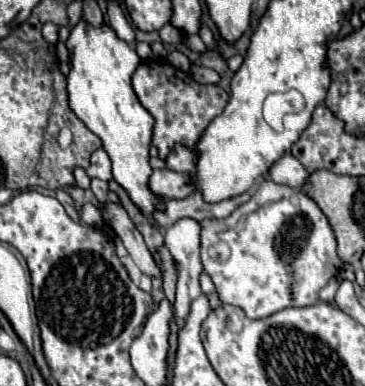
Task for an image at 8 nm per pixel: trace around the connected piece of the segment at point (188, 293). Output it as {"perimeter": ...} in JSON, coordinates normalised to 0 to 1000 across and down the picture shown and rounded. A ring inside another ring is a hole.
{"perimeter":[[[526,570],[526,596],[455,596],[449,627],[488,694],[477,824],[493,855],[493,845],[504,845],[504,824],[515,824],[515,803],[526,782],[553,762],[548,751],[548,710],[553,710],[548,580]]]}

